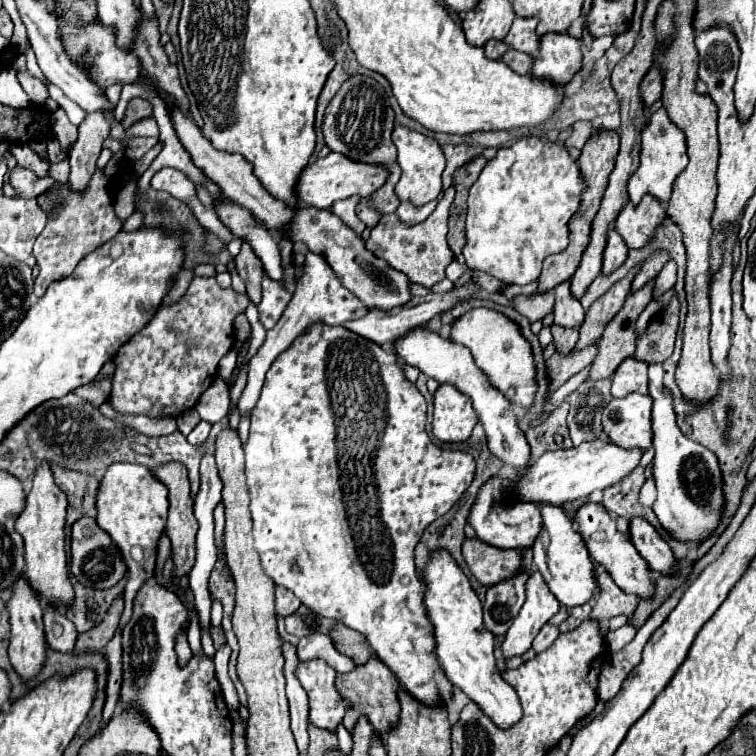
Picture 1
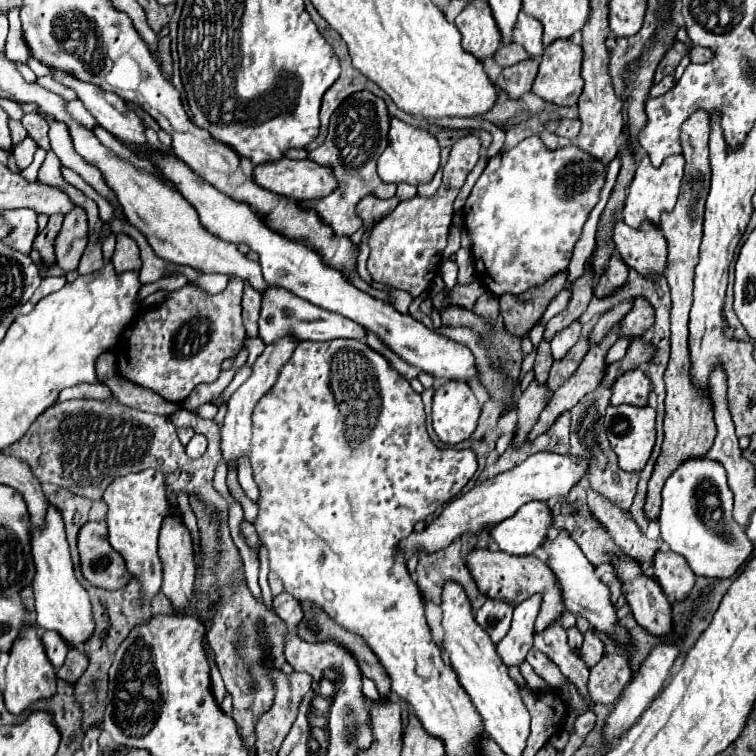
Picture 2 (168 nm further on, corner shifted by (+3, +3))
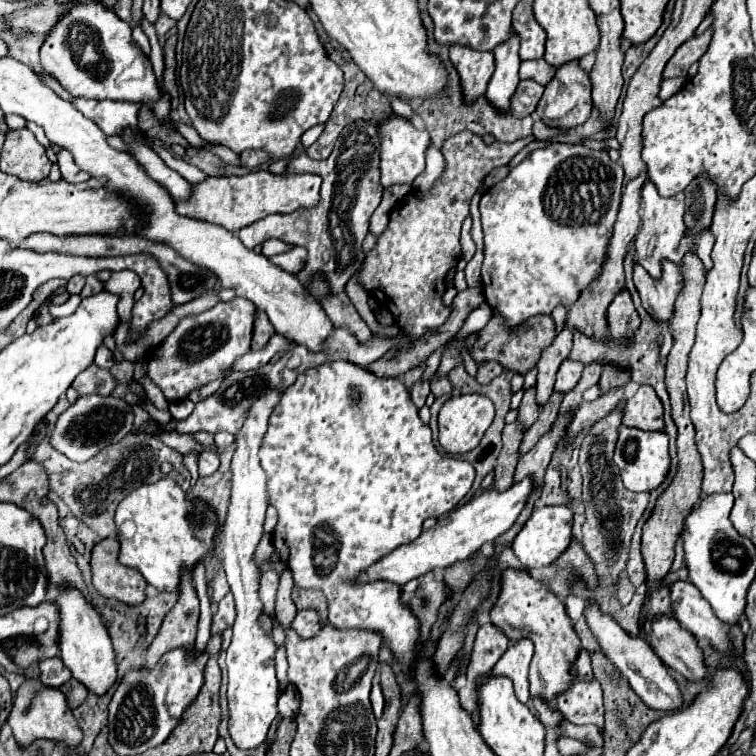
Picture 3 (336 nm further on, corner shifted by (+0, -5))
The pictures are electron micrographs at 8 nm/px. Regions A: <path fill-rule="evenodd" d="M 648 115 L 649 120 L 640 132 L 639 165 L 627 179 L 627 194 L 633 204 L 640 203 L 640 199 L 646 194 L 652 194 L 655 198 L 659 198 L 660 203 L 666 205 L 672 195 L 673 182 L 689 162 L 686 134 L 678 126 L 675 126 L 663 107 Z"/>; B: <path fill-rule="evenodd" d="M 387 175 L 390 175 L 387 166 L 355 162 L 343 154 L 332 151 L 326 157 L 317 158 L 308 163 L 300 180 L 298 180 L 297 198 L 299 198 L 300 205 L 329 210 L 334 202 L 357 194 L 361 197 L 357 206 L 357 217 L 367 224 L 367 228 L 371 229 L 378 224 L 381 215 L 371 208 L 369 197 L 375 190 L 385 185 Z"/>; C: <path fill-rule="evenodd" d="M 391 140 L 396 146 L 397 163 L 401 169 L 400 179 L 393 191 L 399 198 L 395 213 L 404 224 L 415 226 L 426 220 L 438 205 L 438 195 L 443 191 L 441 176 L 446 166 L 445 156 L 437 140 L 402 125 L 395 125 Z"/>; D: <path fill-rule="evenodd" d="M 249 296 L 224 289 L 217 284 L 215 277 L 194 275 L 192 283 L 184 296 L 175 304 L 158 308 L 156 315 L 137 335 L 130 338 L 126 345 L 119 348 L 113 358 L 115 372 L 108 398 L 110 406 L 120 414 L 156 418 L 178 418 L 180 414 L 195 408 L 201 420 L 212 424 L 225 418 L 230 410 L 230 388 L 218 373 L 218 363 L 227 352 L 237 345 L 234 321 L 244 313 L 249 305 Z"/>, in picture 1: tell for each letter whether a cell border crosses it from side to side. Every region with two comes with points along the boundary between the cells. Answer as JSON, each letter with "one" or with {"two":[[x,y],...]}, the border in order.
{"A":"one","B":"one","C":{"two":[[436,200],[431,199],[419,207],[415,207],[409,201],[399,203]]},"D":{"two":[[217,376],[199,396],[195,402],[195,407]]}}

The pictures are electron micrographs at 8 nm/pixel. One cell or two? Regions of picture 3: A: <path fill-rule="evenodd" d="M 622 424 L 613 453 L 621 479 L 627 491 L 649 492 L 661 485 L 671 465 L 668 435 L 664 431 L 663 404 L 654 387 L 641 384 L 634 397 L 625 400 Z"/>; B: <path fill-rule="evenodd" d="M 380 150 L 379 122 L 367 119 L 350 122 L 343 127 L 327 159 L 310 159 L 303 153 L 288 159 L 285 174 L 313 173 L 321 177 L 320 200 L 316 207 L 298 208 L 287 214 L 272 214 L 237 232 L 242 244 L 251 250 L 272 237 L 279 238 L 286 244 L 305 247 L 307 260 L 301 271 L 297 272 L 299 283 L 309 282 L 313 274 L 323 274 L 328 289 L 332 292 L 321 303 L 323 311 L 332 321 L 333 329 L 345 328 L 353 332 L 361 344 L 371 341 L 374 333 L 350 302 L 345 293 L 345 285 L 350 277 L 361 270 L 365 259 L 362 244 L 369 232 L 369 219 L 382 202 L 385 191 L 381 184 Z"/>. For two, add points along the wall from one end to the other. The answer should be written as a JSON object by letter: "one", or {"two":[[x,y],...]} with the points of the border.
{"A":{"two":[[622,424],[636,426],[643,430],[663,430]]},"B":"one"}

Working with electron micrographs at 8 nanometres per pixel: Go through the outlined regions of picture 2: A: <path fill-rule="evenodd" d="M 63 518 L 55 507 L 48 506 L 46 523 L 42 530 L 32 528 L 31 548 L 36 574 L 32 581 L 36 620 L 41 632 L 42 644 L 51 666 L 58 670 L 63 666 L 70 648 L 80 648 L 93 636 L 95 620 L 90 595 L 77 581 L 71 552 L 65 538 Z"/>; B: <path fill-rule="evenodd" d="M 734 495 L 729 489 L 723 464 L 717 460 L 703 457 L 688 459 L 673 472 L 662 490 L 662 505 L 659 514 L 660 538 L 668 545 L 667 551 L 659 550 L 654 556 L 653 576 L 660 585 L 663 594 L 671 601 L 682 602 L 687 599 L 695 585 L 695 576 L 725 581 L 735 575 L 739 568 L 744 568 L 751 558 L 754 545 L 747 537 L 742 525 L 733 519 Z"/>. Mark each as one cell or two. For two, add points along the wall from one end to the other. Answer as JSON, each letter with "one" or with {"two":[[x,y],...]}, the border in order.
{"A":{"two":[[40,631],[44,629],[54,630],[70,647]]},"B":{"two":[[668,550],[673,550],[681,555],[695,575]]}}

